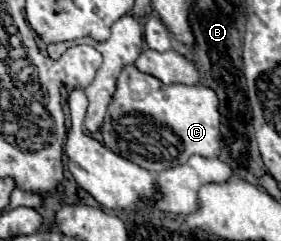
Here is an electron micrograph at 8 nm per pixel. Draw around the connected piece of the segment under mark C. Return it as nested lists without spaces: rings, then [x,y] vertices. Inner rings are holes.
[[[125,66],[117,80],[117,92],[109,106],[105,124],[101,128],[105,146],[135,162],[137,166],[149,172],[161,172],[173,168],[177,164],[185,164],[189,156],[199,154],[205,158],[213,158],[219,154],[219,100],[211,88],[205,86],[183,86],[183,84],[163,84],[151,74],[139,72],[135,66]]]

